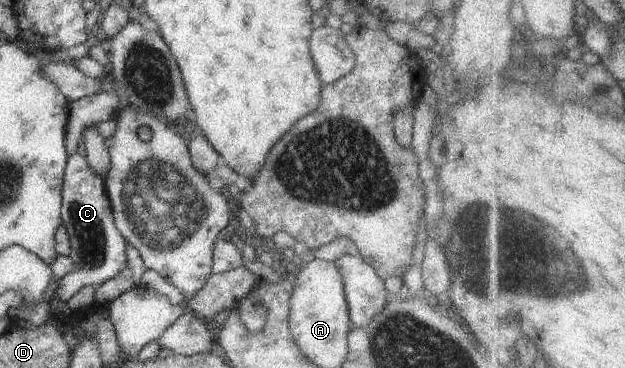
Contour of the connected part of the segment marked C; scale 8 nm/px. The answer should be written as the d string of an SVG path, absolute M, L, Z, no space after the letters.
M80 151L67 157L62 185L61 205L62 228L68 231L75 271L65 275L60 281L54 299L67 303L83 287L99 287L105 281L117 277L125 267L127 243L117 227L111 211L104 179L93 173L88 161Z

